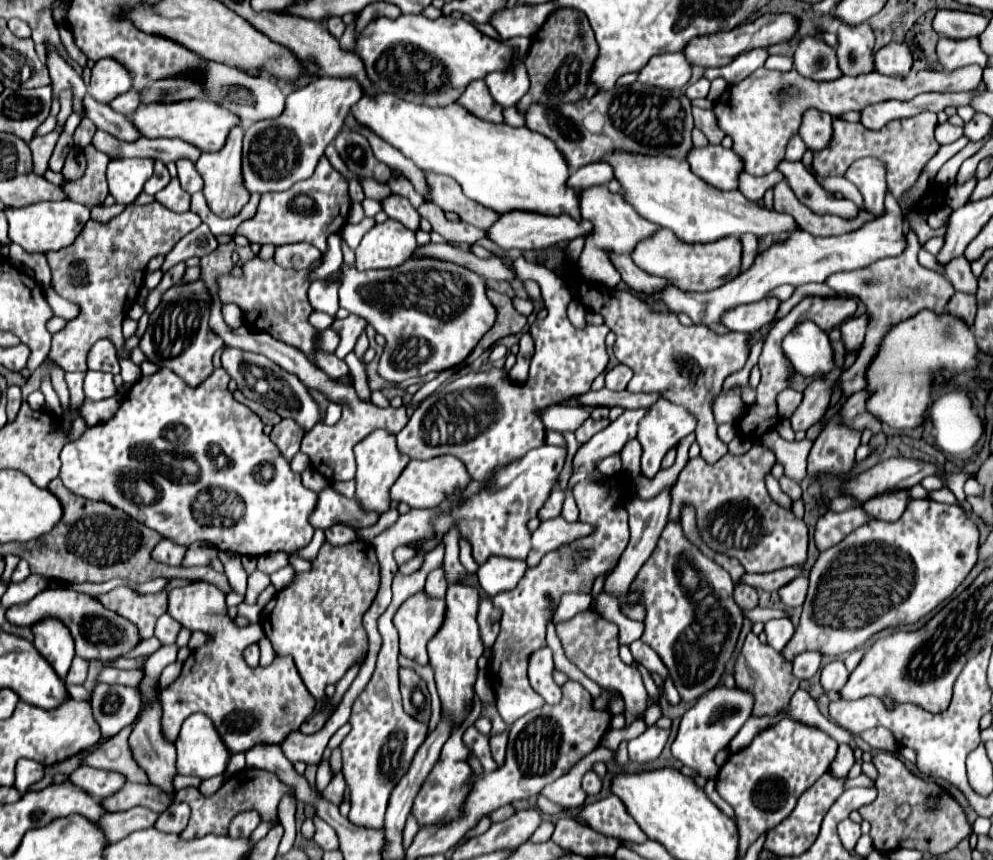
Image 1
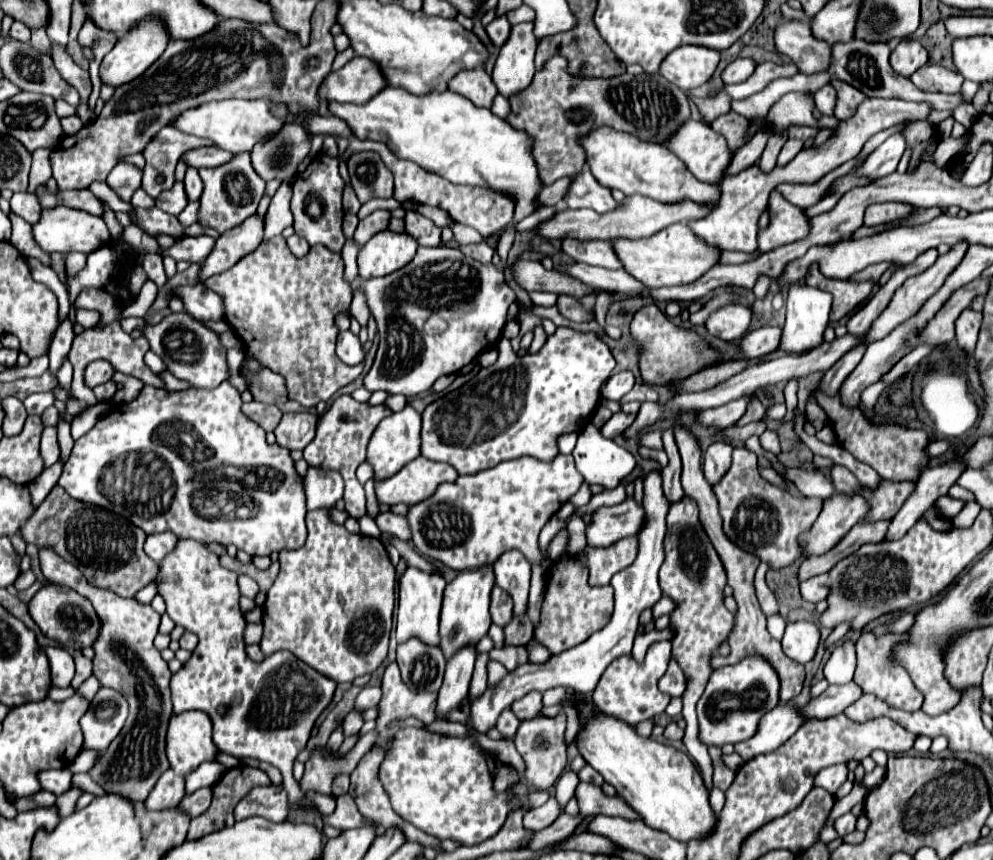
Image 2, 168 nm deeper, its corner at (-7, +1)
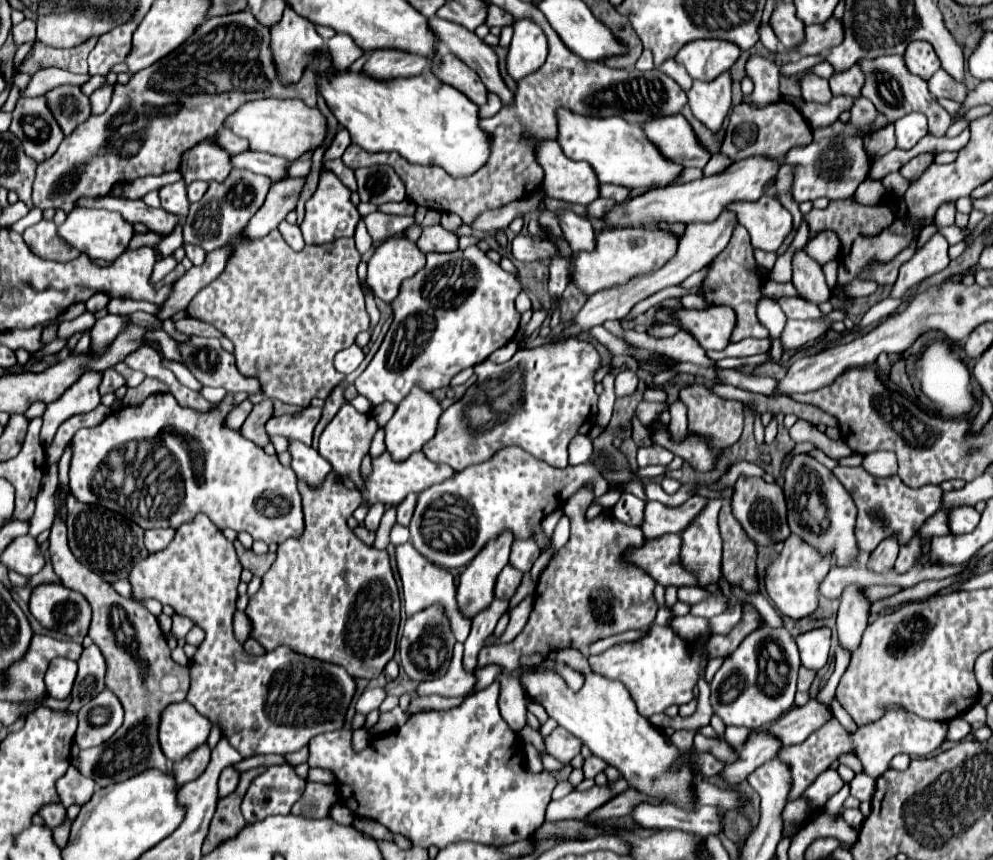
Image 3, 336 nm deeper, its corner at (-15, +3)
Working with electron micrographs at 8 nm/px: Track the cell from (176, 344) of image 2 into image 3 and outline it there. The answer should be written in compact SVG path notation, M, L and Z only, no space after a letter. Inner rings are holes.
M191 337L191 343L183 343L183 345L179 345L179 349L181 349L181 355L183 355L185 367L195 375L195 379L201 385L205 385L205 387L223 387L229 393L239 393L239 391L245 391L249 395L261 393L259 381L255 377L245 377L245 375L239 373L239 369L235 367L235 357L219 345L219 339Z

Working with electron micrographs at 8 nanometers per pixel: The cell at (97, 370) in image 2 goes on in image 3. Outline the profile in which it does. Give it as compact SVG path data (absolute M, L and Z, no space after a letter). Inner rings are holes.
M83 375L71 391L65 391L55 403L49 403L43 413L43 427L39 433L39 439L43 445L51 443L57 427L67 421L73 415L89 413L99 405L99 377L101 375Z

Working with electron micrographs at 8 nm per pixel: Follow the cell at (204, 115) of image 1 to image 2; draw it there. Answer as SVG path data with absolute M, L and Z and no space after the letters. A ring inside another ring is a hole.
M227 99L227 101L211 101L203 103L195 109L187 109L179 117L171 121L171 127L213 141L219 149L225 149L229 153L241 153L241 151L251 151L255 143L265 141L271 131L279 129L285 121L279 121L279 117L271 115L267 109L267 103L263 99L257 101L243 101L243 99Z

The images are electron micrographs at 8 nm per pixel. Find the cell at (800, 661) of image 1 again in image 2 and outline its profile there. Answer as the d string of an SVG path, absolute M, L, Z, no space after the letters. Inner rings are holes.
M843 623L843 625L839 625L839 627L835 627L835 631L825 639L825 649L831 649L833 645L837 645L845 635L849 633L849 629L847 629L847 625Z

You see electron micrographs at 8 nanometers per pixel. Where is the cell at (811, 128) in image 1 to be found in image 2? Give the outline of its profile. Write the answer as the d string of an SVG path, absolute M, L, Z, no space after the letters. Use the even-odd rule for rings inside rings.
M831 85L821 87L815 95L815 107L823 113L823 115L833 115L833 107L835 107L835 89L831 89Z

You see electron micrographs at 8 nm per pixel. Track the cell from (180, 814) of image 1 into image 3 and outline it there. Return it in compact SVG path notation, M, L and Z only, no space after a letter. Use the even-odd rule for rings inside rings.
M227 767L219 779L219 795L227 797L231 791L235 791L235 787L239 785L239 771L235 767Z

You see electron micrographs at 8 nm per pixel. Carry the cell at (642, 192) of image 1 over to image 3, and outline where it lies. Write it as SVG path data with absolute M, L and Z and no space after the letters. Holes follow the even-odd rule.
M561 107L557 111L557 143L569 159L587 161L599 183L623 185L629 189L647 185L663 187L681 173L681 167L667 163L667 159L655 151L655 145L647 143L639 125L625 121L623 117L585 117Z

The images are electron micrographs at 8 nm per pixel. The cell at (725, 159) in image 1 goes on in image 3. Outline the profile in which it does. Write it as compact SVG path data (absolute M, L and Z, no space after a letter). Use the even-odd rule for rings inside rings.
M681 113L649 119L641 123L641 129L665 159L681 167L699 167L701 169L705 167L705 163L711 157L697 143L691 125L687 123L687 119Z

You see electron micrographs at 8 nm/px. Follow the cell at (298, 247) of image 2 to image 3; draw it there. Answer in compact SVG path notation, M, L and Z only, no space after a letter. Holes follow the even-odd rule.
M283 221L283 223L279 225L279 231L281 231L285 243L287 243L293 251L301 251L301 249L305 247L303 237L301 237L301 231L299 231L297 225L289 225L287 221Z

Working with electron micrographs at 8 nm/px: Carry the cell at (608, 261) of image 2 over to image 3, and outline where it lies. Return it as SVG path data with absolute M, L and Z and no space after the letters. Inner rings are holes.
M557 209L555 215L559 219L563 237L569 241L573 251L579 251L579 249L591 251L591 247L595 247L595 235L593 235L593 227L591 227L589 219L581 217L569 209Z

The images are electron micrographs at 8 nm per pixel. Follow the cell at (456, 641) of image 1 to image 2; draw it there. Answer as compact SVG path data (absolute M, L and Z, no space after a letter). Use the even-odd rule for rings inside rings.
M487 565L487 569L461 571L451 583L447 583L443 609L441 609L441 625L439 625L439 637L441 637L439 649L443 651L445 659L451 659L463 647L477 645L487 635L491 627L489 597L491 597L493 585L495 585L495 579L491 575L491 565Z

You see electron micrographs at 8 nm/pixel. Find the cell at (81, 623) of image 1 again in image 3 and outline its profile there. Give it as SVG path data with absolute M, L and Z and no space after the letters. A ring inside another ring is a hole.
M43 583L33 587L29 599L31 615L47 629L63 635L87 635L91 623L91 607L83 595L63 587L61 583Z

